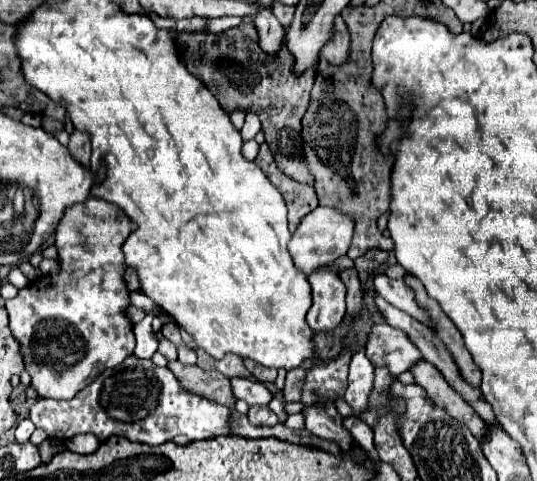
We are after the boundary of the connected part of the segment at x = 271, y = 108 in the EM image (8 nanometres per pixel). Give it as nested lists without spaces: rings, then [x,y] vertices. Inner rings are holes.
[[[249,21],[219,35],[207,31],[175,31],[173,41],[179,51],[179,59],[183,61],[187,71],[205,83],[205,87],[217,97],[225,113],[251,111],[259,115],[261,131],[265,133],[265,141],[271,147],[277,167],[287,177],[299,183],[313,185],[313,175],[309,173],[305,163],[301,119],[309,107],[309,93],[315,81],[315,69],[309,69],[309,73],[295,77],[291,71],[293,55],[287,53],[285,45],[281,53],[277,53],[277,57],[265,57],[265,53],[261,53],[261,47],[257,45],[257,29]]]

